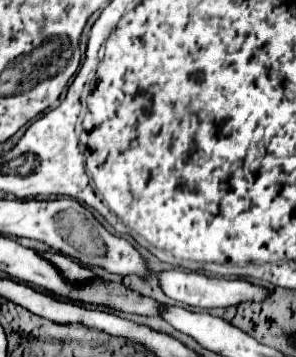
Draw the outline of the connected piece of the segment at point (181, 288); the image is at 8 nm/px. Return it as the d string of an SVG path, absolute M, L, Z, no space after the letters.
M183 269L179 271L163 271L157 273L159 281L161 281L161 289L165 291L167 297L175 299L177 303L183 305L191 305L191 307L199 307L199 309L211 309L211 307L231 307L231 305L239 305L243 301L265 301L269 299L271 291L263 285L253 285L245 279L217 279L217 277L207 277L203 273L183 273Z

